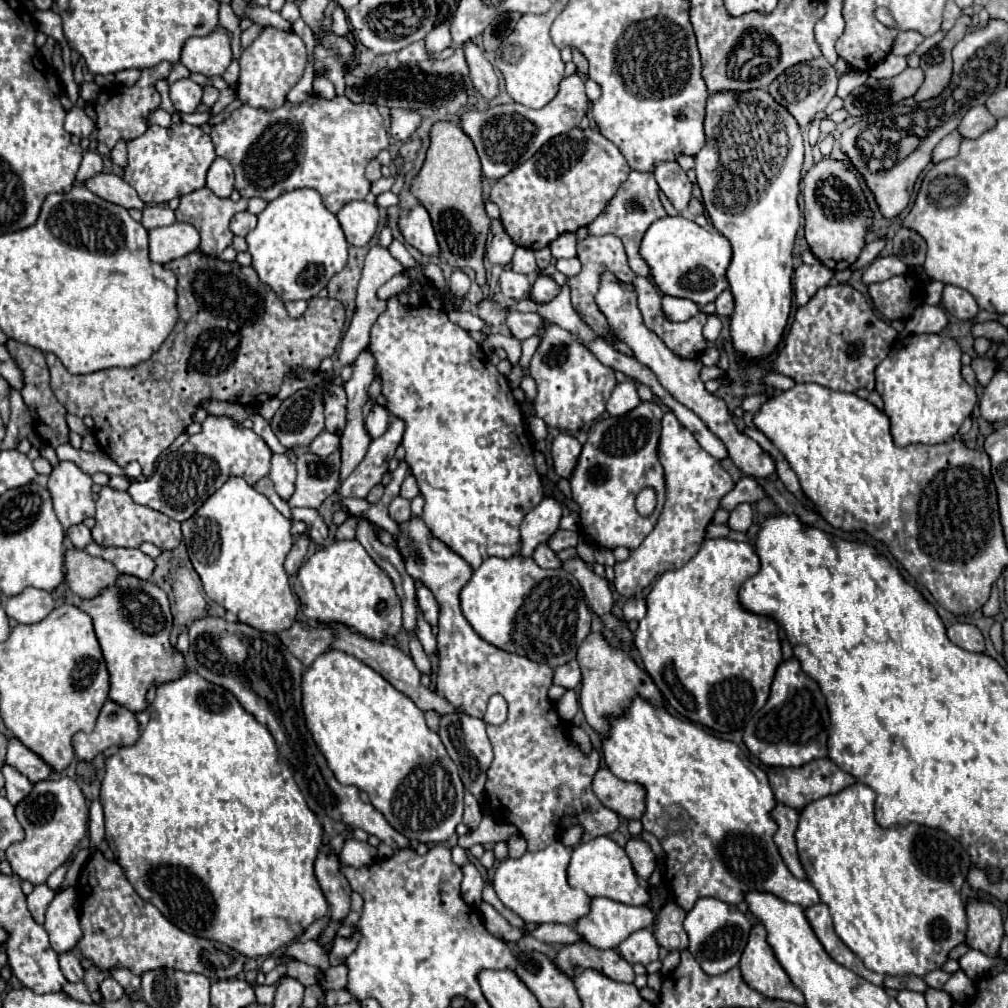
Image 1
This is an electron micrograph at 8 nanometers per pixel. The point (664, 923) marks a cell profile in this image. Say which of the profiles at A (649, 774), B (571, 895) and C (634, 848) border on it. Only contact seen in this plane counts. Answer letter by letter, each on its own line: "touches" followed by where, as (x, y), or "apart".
A: touches (678, 905)
B: apart
C: apart

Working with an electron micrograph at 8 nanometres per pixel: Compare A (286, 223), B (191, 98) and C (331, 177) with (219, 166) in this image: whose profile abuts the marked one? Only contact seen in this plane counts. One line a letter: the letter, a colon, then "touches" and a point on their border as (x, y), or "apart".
A: apart
B: apart
C: touches (231, 166)

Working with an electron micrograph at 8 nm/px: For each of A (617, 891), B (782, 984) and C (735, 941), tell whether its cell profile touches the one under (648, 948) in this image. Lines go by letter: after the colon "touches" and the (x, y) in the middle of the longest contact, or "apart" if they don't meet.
A: apart
B: apart
C: apart

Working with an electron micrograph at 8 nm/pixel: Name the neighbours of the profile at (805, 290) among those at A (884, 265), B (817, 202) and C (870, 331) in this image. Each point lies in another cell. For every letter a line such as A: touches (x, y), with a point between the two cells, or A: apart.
A: apart
B: touches (826, 266)
C: touches (813, 295)

